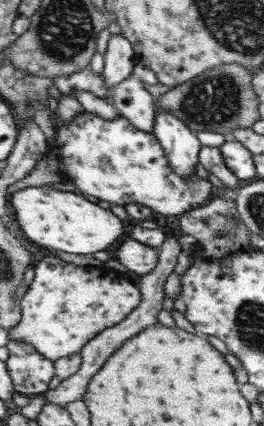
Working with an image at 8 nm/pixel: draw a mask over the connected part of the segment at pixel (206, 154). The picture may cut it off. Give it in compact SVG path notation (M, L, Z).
M201 146L198 152L198 161L206 172L215 176L224 185L224 188L228 191L224 197L233 200L235 190L242 186L242 182L228 170L220 154L220 149L218 147Z

